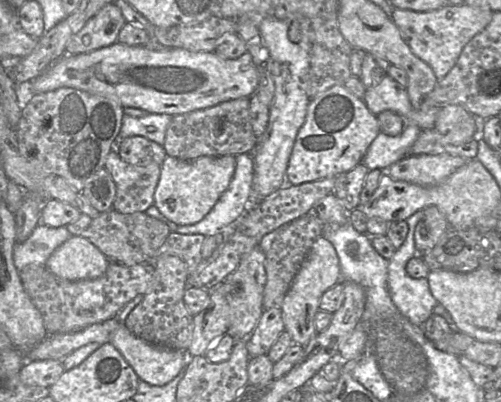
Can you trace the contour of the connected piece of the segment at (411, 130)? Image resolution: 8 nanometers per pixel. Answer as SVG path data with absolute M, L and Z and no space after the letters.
M407 124L398 136L389 136L380 132L368 147L360 164L369 170L387 170L406 156L413 156L410 155L410 148L420 132L419 127Z

